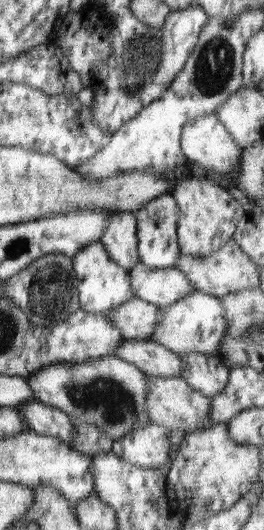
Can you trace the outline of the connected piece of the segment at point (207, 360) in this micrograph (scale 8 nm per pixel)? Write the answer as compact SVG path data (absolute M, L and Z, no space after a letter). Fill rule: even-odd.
M187 353L182 356L181 378L188 386L207 397L215 397L228 382L230 370L216 354Z

